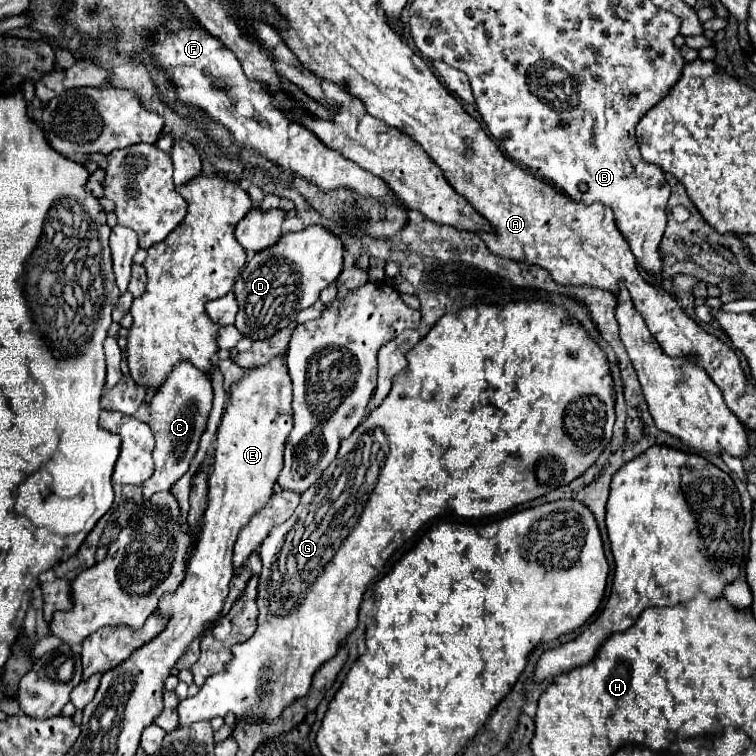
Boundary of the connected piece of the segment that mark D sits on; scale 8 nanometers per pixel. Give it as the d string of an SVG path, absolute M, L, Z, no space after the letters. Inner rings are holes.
M313 225L297 233L283 233L273 247L257 251L239 273L233 285L239 303L235 327L253 341L267 339L287 327L301 309L311 307L319 299L319 293L339 277L343 253L341 239L325 227Z

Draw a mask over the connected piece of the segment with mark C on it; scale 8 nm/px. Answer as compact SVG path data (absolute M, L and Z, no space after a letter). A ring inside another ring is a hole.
M179 363L177 369L169 373L169 379L155 391L149 401L149 427L155 437L155 471L143 483L143 495L149 499L153 493L169 491L189 469L191 459L199 449L199 439L207 429L207 417L211 413L213 387L209 375L197 371L191 363Z

